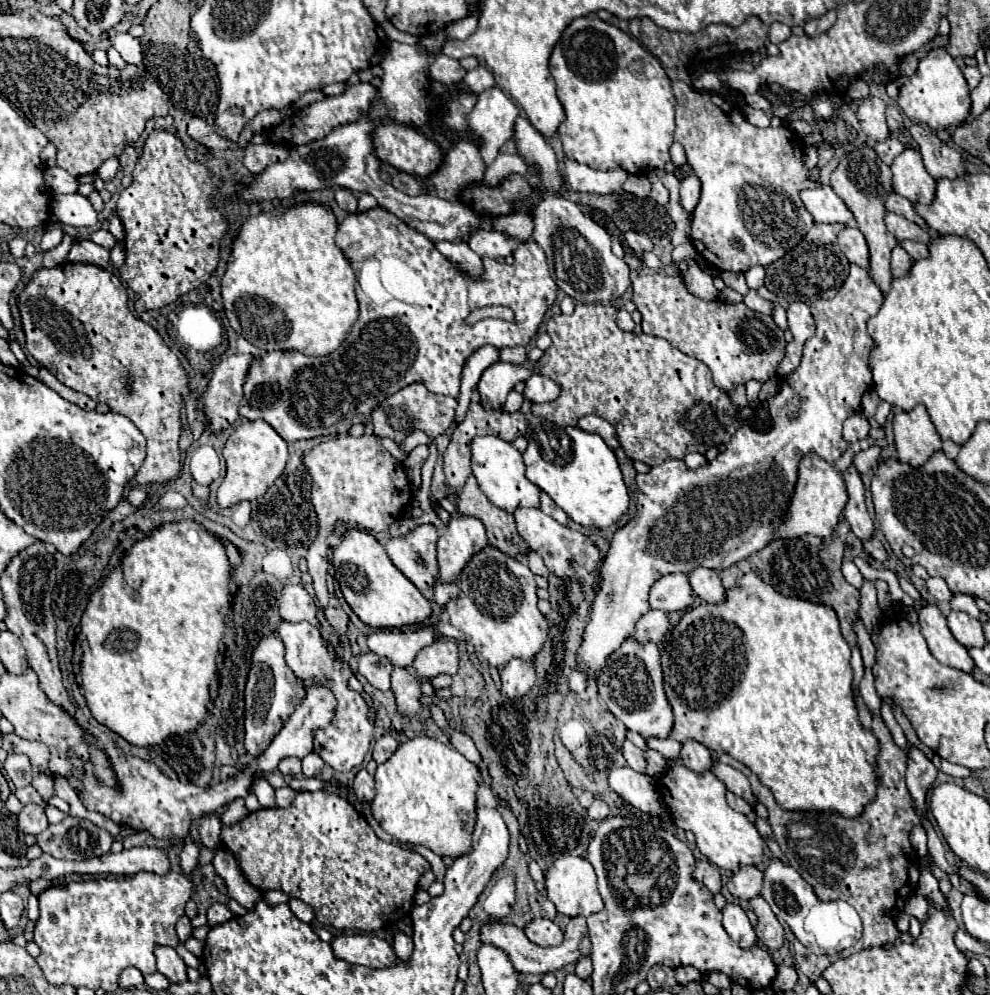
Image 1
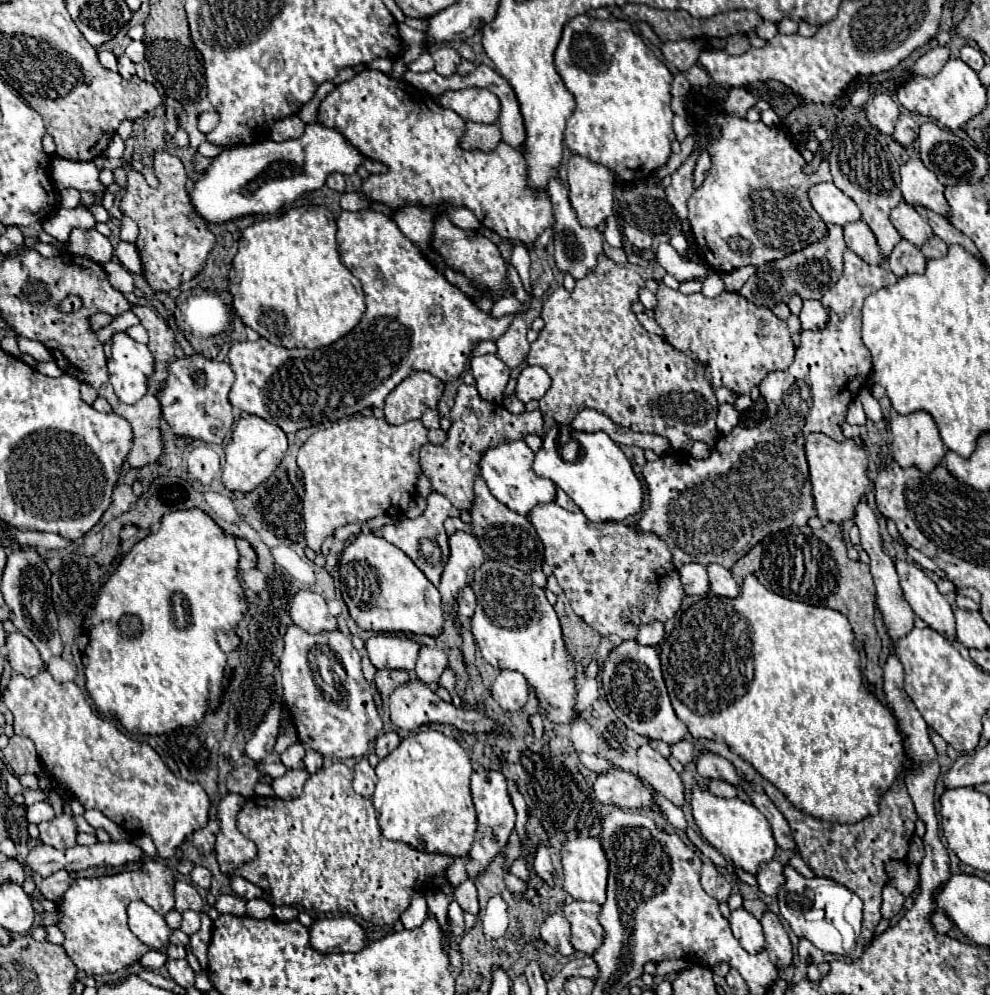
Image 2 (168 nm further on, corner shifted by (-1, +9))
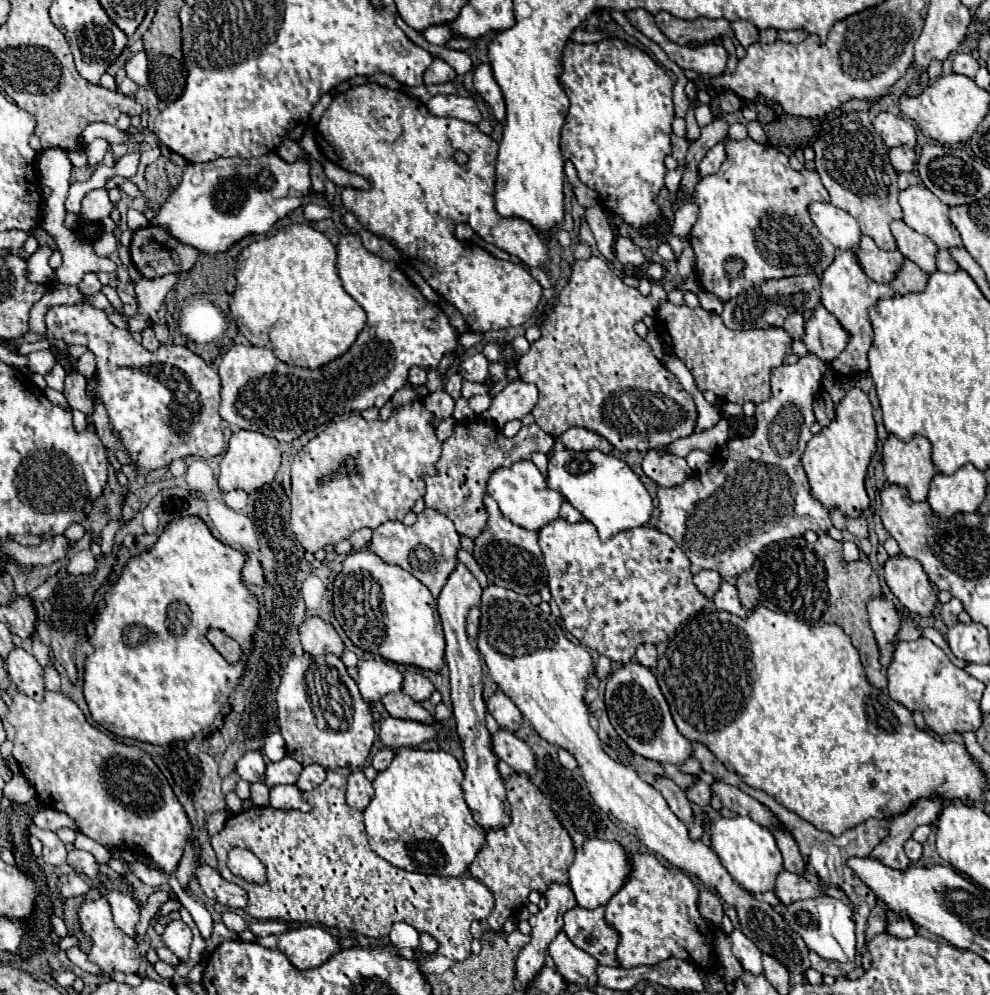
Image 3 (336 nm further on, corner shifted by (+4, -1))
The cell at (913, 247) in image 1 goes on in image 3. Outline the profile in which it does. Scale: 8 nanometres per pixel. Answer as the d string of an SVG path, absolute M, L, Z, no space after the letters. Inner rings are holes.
M938 250L938 254L936 254L936 268L940 272L956 272L958 270L958 266L952 260L952 256L948 254L948 250Z

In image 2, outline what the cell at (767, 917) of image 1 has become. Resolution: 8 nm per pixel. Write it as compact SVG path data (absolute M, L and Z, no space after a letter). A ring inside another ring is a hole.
M767 910L761 918L761 926L763 926L763 934L765 934L765 940L767 940L767 954L769 958L773 960L773 964L777 968L787 968L791 964L791 942L789 942L789 936L787 932L783 930L779 918Z

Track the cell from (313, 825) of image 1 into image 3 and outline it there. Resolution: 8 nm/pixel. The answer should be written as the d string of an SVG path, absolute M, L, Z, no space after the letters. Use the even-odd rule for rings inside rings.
M328 770L326 780L314 790L306 792L304 798L310 802L310 812L276 810L270 806L248 808L228 818L224 828L212 836L212 848L218 856L218 870L224 880L242 886L248 892L246 912L258 920L284 920L284 922L308 922L326 924L330 928L350 928L364 936L382 938L390 934L394 922L408 922L418 932L436 936L440 948L438 954L450 960L466 960L470 956L470 924L472 920L486 920L494 906L492 892L476 878L466 876L426 876L420 872L408 872L392 866L380 858L368 844L362 812L354 812L346 804L346 776ZM232 848L246 848L266 866L268 880L264 884L250 884L234 876L226 868L226 854Z

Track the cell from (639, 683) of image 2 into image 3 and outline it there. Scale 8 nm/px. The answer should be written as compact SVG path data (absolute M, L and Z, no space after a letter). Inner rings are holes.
M628 662L608 676L604 702L614 730L634 754L658 760L660 764L682 764L692 754L692 744L686 742L672 722L668 702L658 688L654 672L640 662Z

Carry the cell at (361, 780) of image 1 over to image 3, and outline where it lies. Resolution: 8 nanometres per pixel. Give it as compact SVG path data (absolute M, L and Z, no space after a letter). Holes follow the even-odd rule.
M356 770L348 776L348 790L346 790L346 802L354 810L364 810L368 802L374 796L372 782L364 776L362 770Z

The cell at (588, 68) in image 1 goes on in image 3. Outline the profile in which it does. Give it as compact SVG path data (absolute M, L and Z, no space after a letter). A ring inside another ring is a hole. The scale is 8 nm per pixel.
M608 38L596 44L578 44L570 40L562 52L560 84L570 100L560 148L562 156L576 166L580 182L596 190L600 202L634 228L658 220L660 210L654 198L664 186L664 158L672 152L668 134L672 130L674 106L672 80L668 74L646 52L626 40Z

